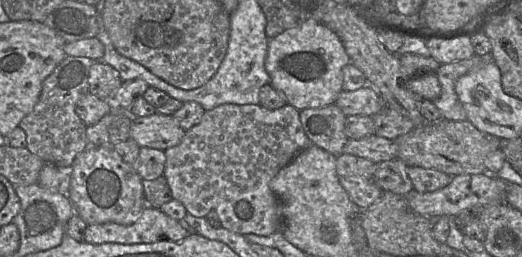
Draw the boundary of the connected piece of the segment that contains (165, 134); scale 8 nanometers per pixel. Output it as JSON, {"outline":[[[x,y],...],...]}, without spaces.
{"outline":[[[154,113],[131,121],[130,139],[141,147],[165,151],[178,145],[185,132],[172,115]]]}

